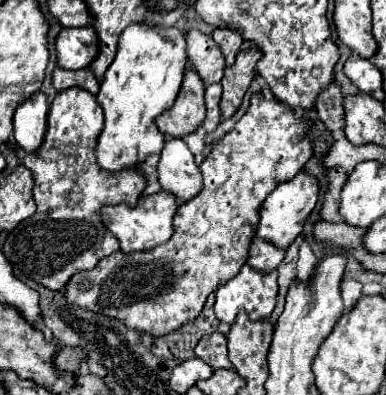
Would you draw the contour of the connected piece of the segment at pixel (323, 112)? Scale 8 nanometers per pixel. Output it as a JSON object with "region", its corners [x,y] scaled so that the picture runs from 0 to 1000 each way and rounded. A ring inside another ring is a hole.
{"region":[[[858,213],[832,243],[826,258],[816,268],[826,304],[842,314],[842,324],[852,334],[863,334],[868,324],[889,324],[894,319],[894,284],[889,284],[889,238],[883,223],[873,213]]]}

